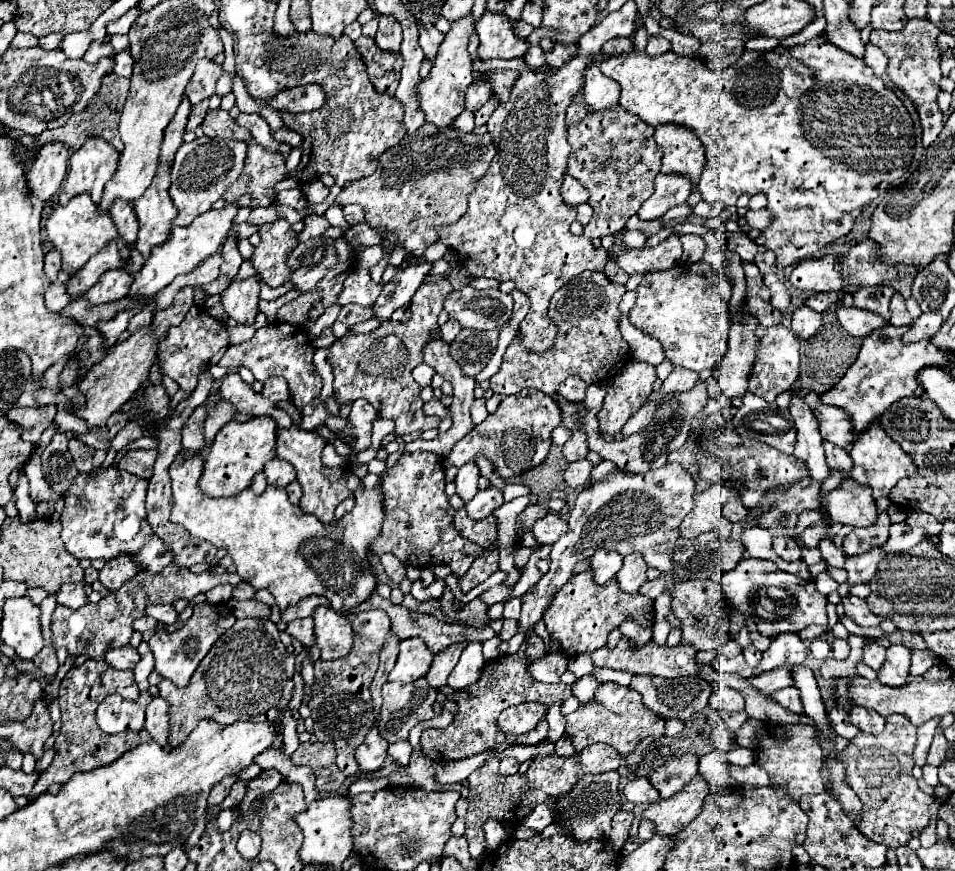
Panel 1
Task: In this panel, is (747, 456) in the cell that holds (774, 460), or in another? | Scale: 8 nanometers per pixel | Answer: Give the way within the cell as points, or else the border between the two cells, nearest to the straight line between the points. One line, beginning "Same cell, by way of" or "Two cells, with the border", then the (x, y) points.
Same cell, by way of (750, 453)

